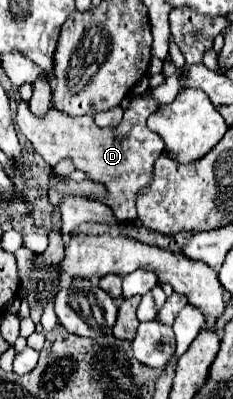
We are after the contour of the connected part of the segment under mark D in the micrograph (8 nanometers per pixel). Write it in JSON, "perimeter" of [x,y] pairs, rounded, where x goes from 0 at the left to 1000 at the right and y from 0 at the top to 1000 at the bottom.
{"perimeter":[[[695,185],[644,190],[635,226],[609,241],[575,241],[558,251],[558,266],[541,271],[541,286],[524,306],[498,321],[421,321],[395,291],[292,291],[249,281],[232,286],[232,271],[189,296],[155,296],[112,256],[77,261],[77,291],[69,311],[77,326],[146,361],[155,381],[215,411],[240,416],[258,401],[300,396],[318,421],[361,431],[378,451],[446,461],[455,491],[429,501],[455,511],[498,551],[515,556],[584,556],[584,491],[627,456],[652,446],[652,421],[678,391],[704,381],[695,346],[635,326],[627,296],[687,271],[687,261],[644,241],[644,226],[704,206]]]}

